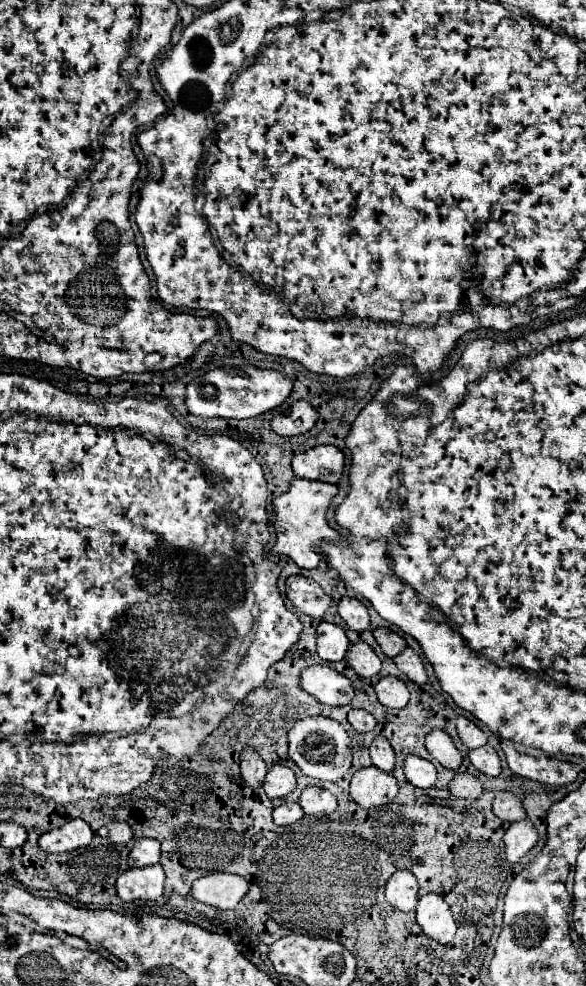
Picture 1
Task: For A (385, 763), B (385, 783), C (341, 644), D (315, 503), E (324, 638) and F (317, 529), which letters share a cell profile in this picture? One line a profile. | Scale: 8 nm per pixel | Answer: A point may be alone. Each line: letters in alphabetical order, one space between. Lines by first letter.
A
B
C E
D F

